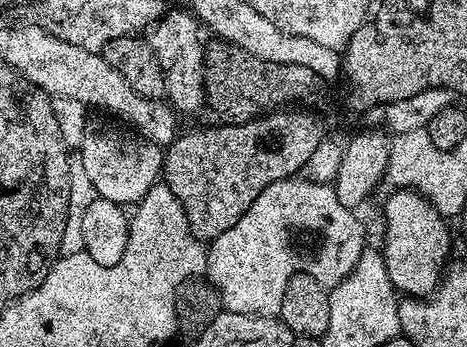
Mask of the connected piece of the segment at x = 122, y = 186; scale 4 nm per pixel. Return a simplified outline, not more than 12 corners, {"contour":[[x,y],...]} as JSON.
{"contour":[[88,128],[77,156],[96,197],[134,206],[163,171],[138,135]]}

